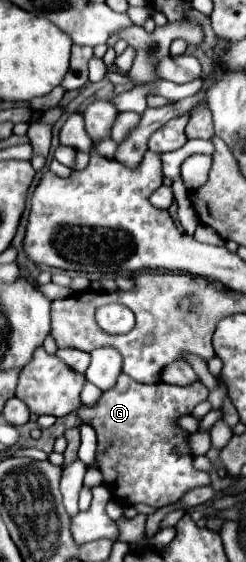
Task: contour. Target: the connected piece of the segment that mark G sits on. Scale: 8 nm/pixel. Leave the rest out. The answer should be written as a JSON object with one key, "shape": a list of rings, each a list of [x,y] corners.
{"shape":[[[121,374],[117,384],[103,392],[99,398],[99,404],[95,408],[83,406],[79,410],[79,416],[85,424],[93,426],[97,432],[97,466],[105,478],[107,488],[113,492],[113,496],[121,504],[147,504],[153,508],[163,508],[167,504],[177,502],[187,490],[195,486],[207,486],[209,474],[199,472],[191,466],[193,454],[187,444],[187,432],[175,426],[175,418],[181,414],[191,414],[191,410],[207,398],[207,388],[197,382],[189,386],[175,386],[175,384],[155,383],[142,384],[135,382],[133,378]]]}

